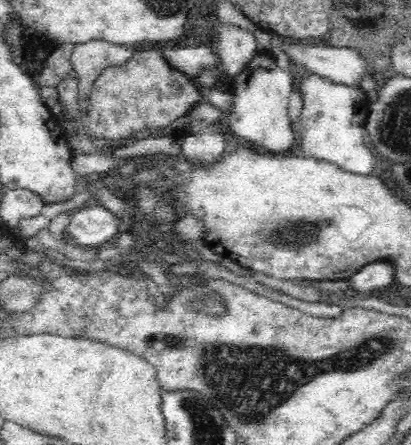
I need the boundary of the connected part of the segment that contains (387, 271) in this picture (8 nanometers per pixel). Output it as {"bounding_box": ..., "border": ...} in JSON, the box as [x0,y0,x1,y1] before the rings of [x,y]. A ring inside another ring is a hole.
{"bounding_box":[346,262,394,294],"border":[[[387,262],[369,263],[346,279],[352,294],[366,294],[373,289],[388,288],[394,282],[394,267]]]}

